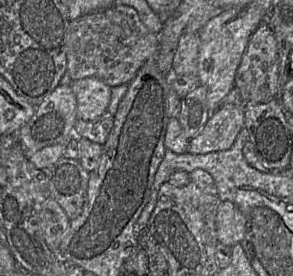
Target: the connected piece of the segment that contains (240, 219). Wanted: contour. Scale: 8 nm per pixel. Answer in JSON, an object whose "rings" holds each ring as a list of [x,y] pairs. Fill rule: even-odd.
{"rings":[[[221,201],[216,215],[216,234],[219,243],[233,247],[246,235],[246,218],[236,204]]]}

